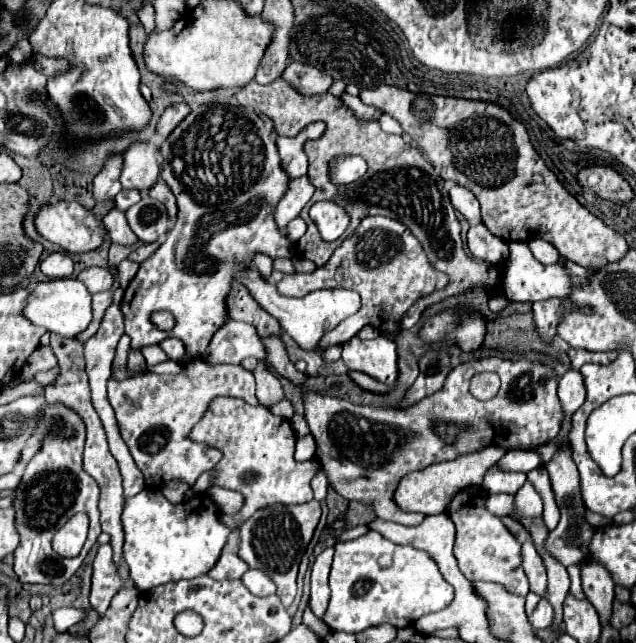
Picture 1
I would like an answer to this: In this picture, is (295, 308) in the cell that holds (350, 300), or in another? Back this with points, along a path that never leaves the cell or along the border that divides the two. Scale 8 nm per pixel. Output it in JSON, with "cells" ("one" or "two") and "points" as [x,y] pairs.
{"cells":"one","points":[[347,301]]}

